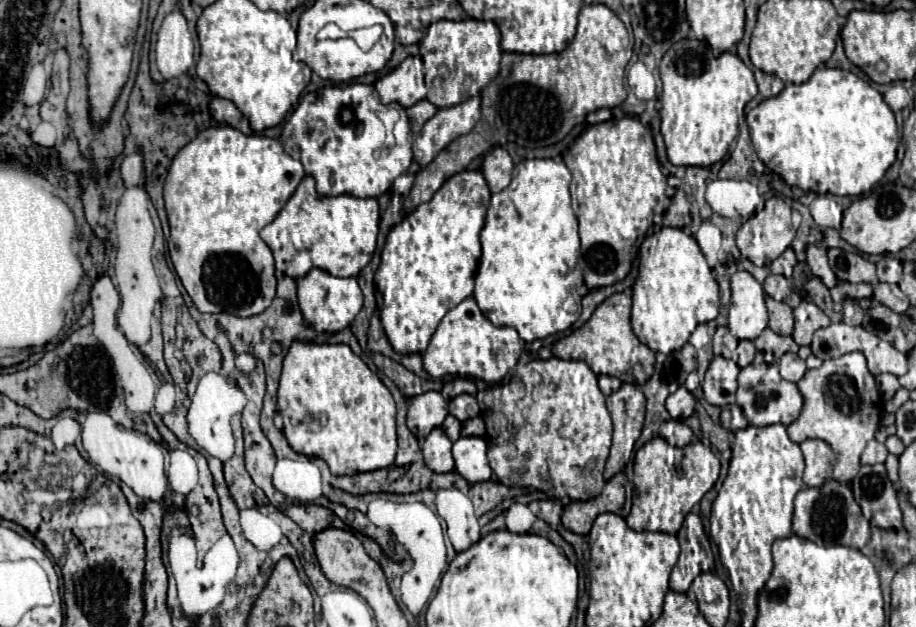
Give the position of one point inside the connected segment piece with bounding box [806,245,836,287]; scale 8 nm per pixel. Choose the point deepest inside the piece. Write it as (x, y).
(816, 258)

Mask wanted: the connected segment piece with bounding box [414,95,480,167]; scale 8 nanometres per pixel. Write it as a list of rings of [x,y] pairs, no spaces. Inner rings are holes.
[[[472,97],[456,107],[438,109],[438,113],[424,123],[422,131],[414,135],[414,161],[426,167],[446,145],[450,145],[460,135],[472,131],[474,123],[480,119],[480,97]]]

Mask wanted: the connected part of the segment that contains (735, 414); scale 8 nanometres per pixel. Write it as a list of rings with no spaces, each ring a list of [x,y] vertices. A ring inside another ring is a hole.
[[[733,404],[724,407],[728,407],[728,409],[730,409],[730,429],[727,430],[735,432],[737,430],[744,429],[749,425],[739,406]]]

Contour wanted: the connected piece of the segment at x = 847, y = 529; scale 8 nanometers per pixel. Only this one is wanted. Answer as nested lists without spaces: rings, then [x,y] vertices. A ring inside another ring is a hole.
[[[824,483],[824,487],[804,487],[794,499],[792,533],[804,537],[816,545],[846,545],[864,547],[868,543],[868,523],[862,517],[860,505],[854,501],[846,483]]]

